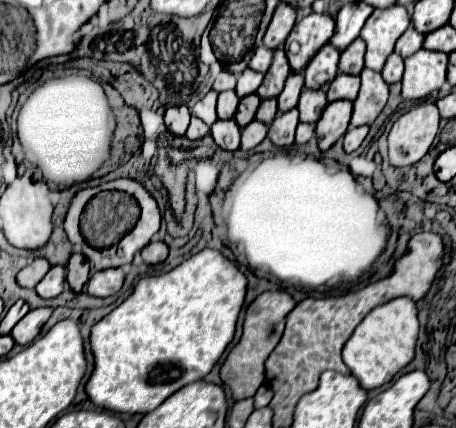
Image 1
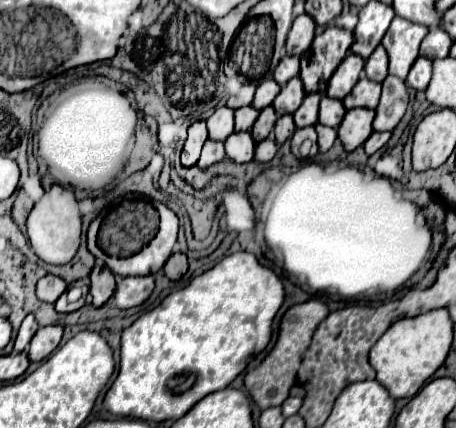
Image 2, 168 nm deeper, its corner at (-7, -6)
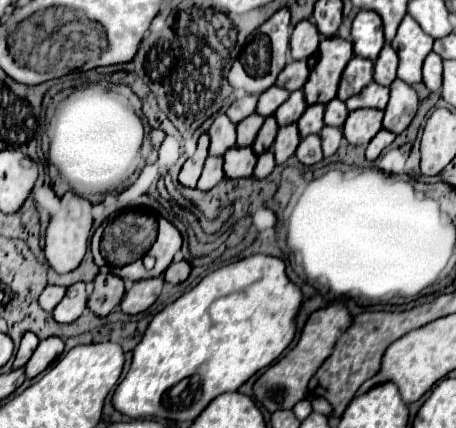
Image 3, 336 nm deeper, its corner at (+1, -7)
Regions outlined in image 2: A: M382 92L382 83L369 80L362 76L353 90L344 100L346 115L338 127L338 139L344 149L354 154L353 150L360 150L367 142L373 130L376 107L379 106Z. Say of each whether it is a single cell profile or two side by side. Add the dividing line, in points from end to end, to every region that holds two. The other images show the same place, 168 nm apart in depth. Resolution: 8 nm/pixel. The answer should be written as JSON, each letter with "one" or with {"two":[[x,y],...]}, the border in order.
{"A":{"two":[[374,109],[355,107],[347,111]]}}

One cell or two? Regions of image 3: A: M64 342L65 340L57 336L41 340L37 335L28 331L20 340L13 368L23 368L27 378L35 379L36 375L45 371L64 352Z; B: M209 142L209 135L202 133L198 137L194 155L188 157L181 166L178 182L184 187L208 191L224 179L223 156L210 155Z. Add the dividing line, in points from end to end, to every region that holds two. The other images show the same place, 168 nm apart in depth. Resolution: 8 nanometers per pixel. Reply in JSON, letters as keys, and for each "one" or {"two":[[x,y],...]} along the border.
{"A":{"two":[[40,339],[31,353],[23,367]]},"B":{"two":[[208,153],[195,184],[196,187]]}}

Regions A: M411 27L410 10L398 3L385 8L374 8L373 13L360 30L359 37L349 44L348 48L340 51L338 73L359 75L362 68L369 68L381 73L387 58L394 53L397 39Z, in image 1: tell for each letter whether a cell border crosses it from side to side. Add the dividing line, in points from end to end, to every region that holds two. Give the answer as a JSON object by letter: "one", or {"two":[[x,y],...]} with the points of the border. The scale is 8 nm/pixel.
{"A":{"two":[[359,37],[365,44],[363,54],[364,66]]}}

